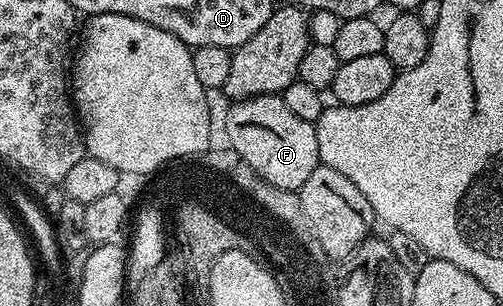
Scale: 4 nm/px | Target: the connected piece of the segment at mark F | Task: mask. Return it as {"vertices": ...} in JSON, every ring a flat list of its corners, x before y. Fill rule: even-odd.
{"vertices":[[281,94,253,95,251,99,240,99,226,115,226,139,228,147,236,153,241,152,246,159,261,171,262,175,283,187,294,187,294,184,304,184,312,171,318,167,318,142,316,141,316,126,308,121,300,121,284,105]]}

